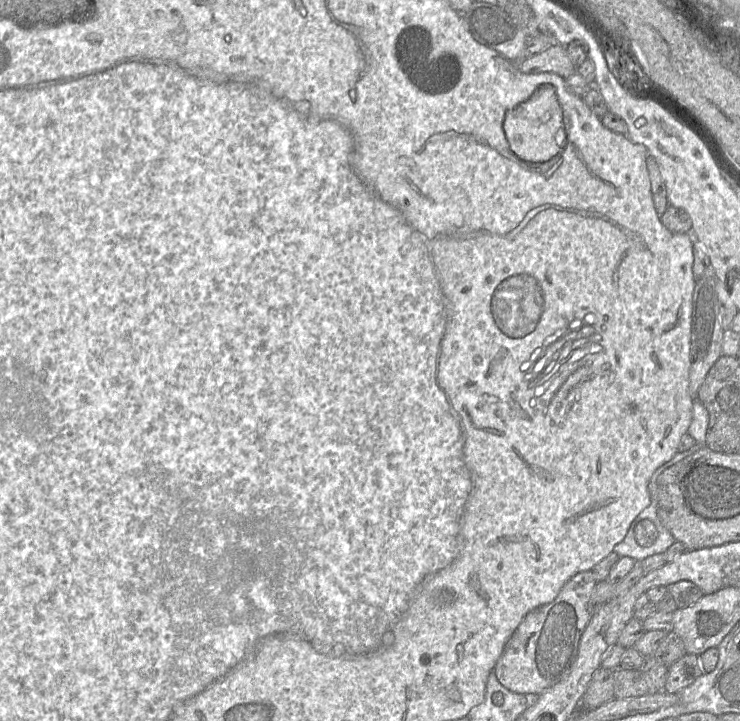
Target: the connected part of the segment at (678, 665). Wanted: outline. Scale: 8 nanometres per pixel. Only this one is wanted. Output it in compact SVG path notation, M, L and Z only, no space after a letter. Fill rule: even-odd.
M685 654L674 662L668 670L664 691L677 694L685 687L691 685L705 672L700 664L699 655Z

